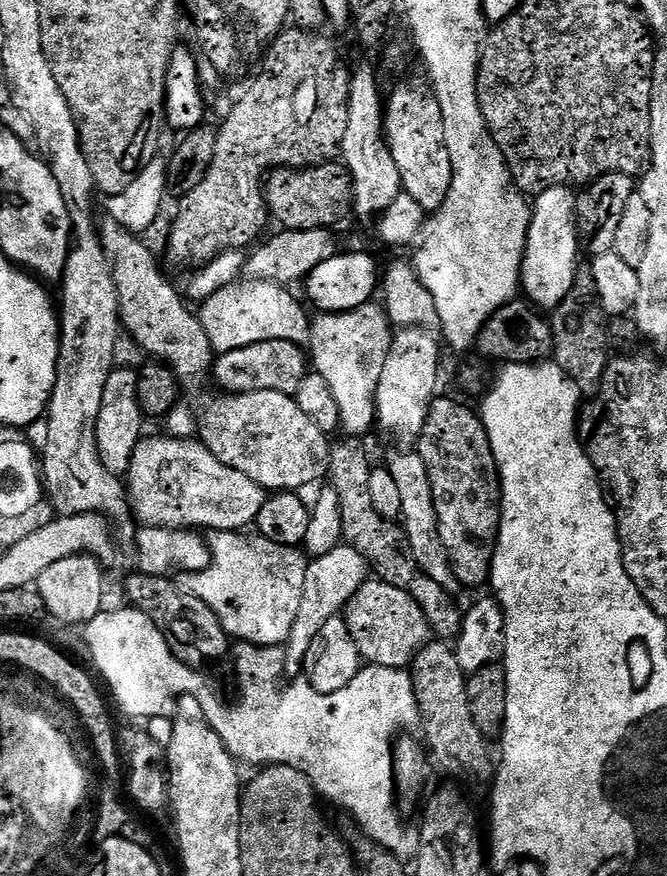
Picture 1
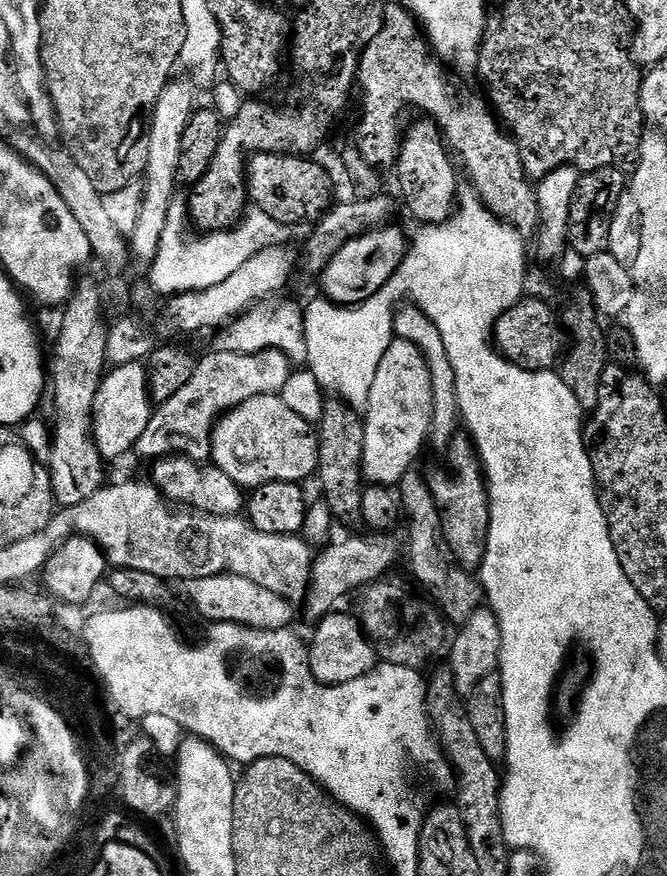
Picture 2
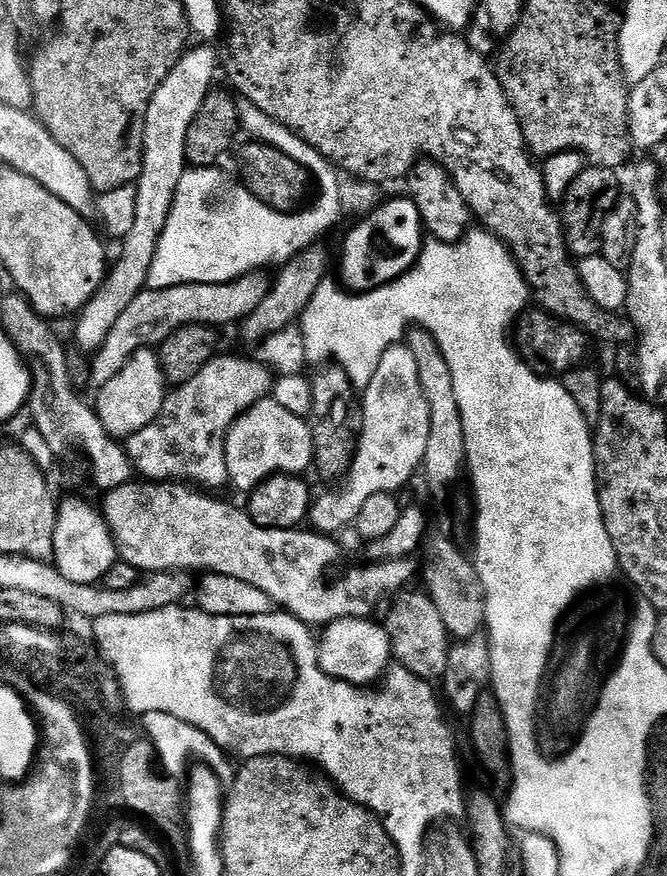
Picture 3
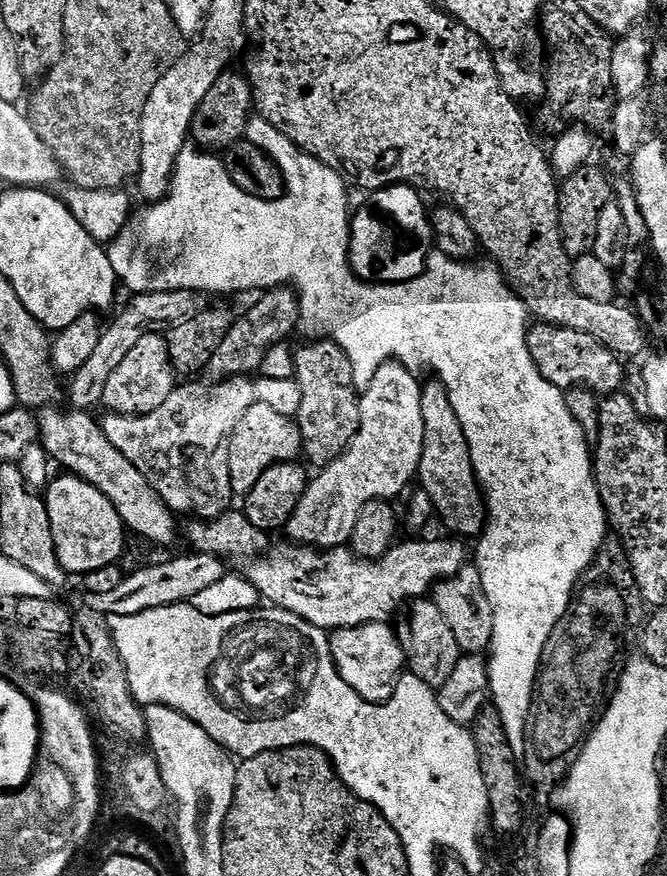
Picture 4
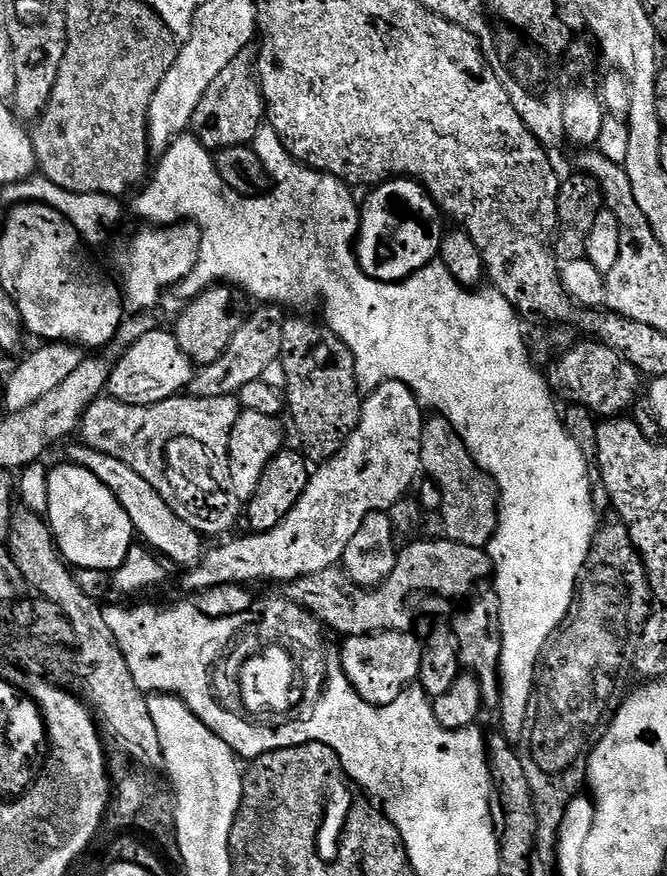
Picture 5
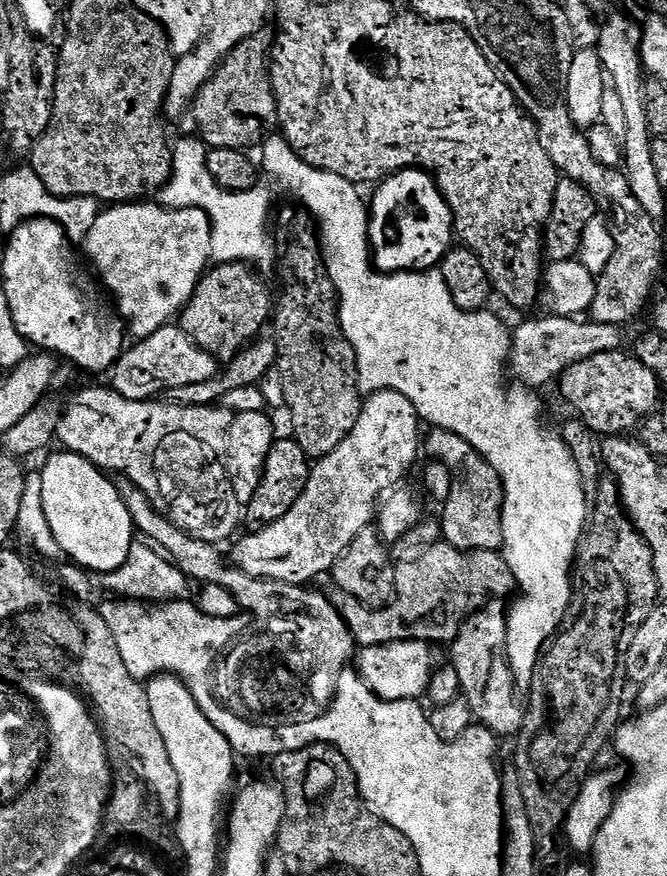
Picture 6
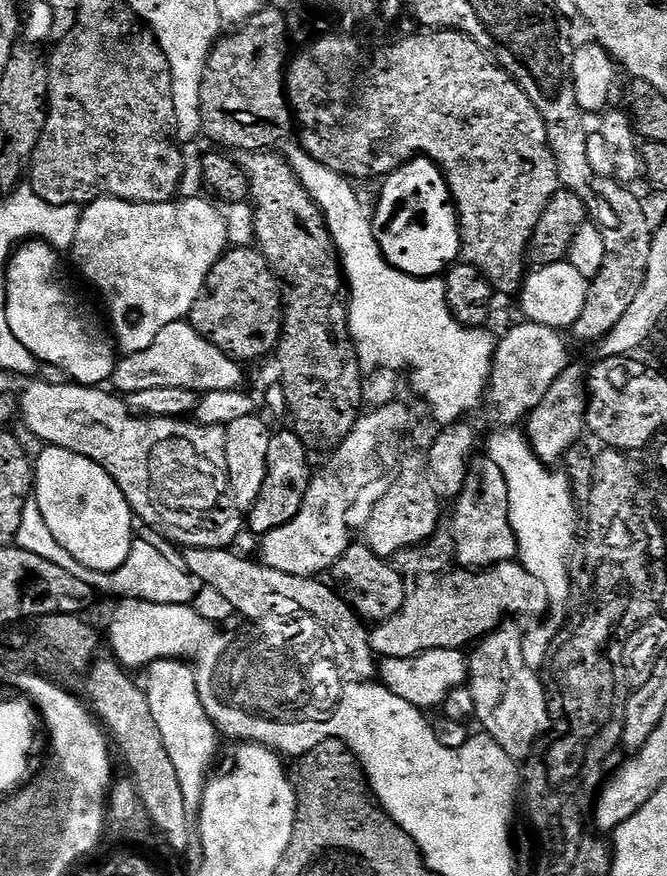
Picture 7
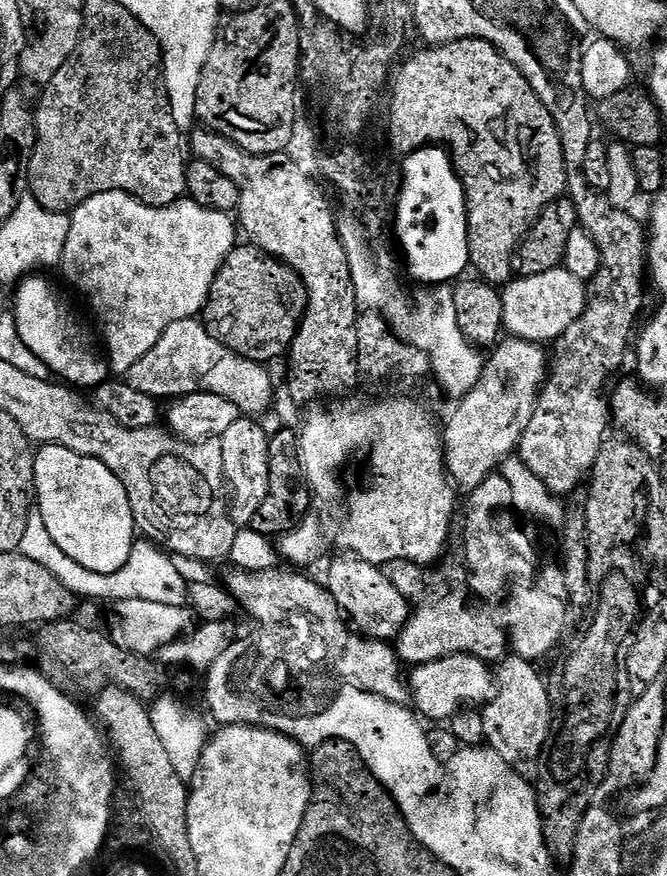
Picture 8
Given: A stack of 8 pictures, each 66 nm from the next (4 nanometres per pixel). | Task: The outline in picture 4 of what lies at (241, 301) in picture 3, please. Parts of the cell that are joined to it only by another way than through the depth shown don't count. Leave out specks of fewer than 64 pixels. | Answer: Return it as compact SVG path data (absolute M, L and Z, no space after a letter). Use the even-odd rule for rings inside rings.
M145 290L131 297L132 301L117 314L112 320L112 325L105 327L98 342L98 346L94 349L94 354L91 355L82 368L78 369L70 376L72 385L67 385L66 396L70 401L71 407L76 410L92 410L95 404L99 405L104 399L104 387L106 382L110 382L110 374L114 374L114 370L118 370L120 363L126 359L126 354L130 354L130 350L134 350L134 346L141 338L146 338L146 334L158 332L161 334L167 333L168 329L176 324L181 324L186 318L190 318L194 313L200 311L202 307L202 296L199 292L191 292L190 290L174 290L173 292L154 292Z

